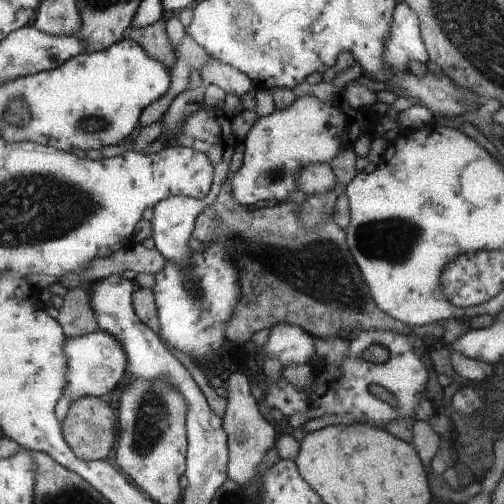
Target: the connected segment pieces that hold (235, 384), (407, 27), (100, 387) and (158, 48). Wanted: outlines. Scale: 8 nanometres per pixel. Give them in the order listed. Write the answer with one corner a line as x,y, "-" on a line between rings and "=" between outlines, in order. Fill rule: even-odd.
240,371
231,372
225,379
228,386
227,409
221,418
226,432
226,446
228,446
227,477
237,484
248,484
255,476
258,464
262,464
264,454
276,444
276,430
258,412
258,403
250,391
248,377
=
408,4
396,5
390,32
386,36
386,68
396,72
410,70
410,62
428,63
429,56
421,37
418,16
=
98,330
84,336
67,339
63,352
69,366
63,395
68,397
71,402
86,397
102,398
124,384
126,354
122,352
120,344
110,334
=
160,19
152,26
143,26
142,28
128,28
126,34
130,39
135,40
142,50
158,60
160,64
164,64
164,68
168,72
172,72
174,64
176,64
176,52
170,44
170,40
166,34
165,22

